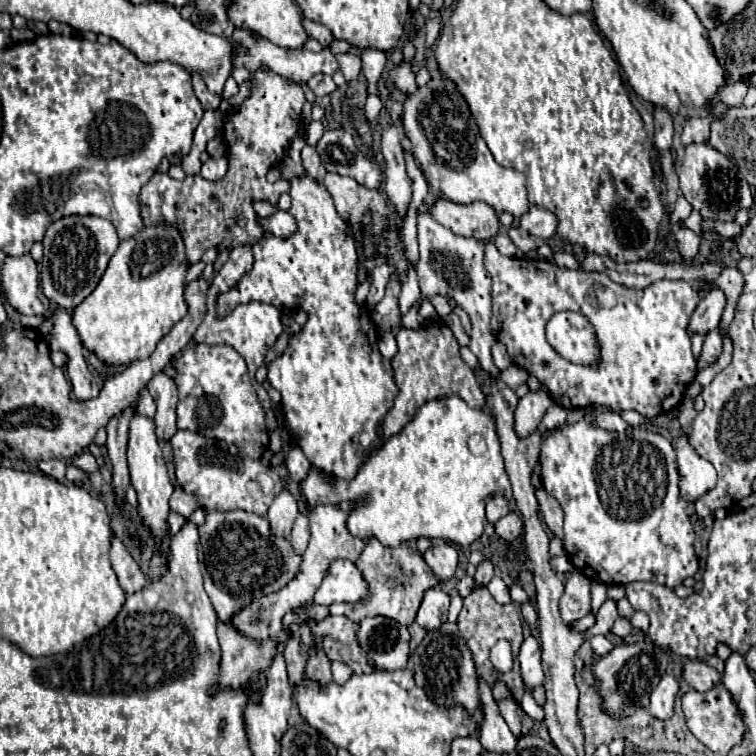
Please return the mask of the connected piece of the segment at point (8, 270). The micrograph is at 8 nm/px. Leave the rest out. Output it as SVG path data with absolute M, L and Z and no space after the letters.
M31 255L19 259L7 257L1 269L1 285L5 297L13 309L23 315L41 315L45 313L43 303L39 301L39 273Z

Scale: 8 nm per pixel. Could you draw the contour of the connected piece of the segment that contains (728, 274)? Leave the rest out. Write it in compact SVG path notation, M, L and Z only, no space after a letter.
M725 267L721 271L721 275L712 283L727 297L727 305L725 305L725 311L723 311L723 317L719 323L719 333L727 335L727 327L733 321L733 313L735 313L735 299L739 297L739 291L743 291L743 277L739 275L739 271L735 267Z

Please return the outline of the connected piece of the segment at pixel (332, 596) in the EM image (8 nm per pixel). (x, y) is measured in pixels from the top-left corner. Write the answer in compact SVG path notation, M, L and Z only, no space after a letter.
M337 559L331 565L327 579L323 579L319 591L315 593L315 603L331 605L331 603L357 603L365 599L369 593L369 585L363 579L363 573L353 561Z

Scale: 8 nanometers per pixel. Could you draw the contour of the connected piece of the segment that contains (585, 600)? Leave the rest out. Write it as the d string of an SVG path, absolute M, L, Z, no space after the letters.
M573 567L573 571L567 575L565 593L559 603L559 611L565 623L577 621L585 617L591 609L591 581Z

